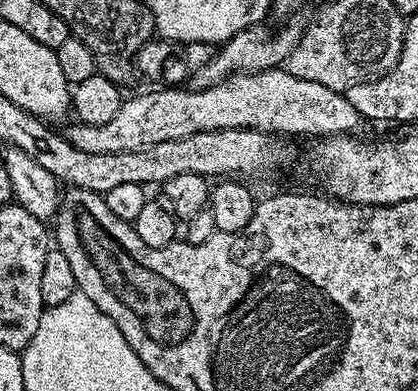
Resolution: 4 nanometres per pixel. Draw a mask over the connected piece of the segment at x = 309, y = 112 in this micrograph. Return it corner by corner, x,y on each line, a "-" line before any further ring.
289,69
261,70
255,74
233,74
223,82
217,82
203,90
189,88
159,88
147,94
138,94
135,98
127,97
123,101
120,112
108,120
108,124
89,126
83,122
74,124
68,130
70,143
83,152
140,152
140,148
152,148
152,144
164,144
164,140
180,140
184,136
192,136
196,132
212,132
213,130
262,130
266,134
294,136
290,134
311,134
317,140
350,136
364,120
348,104
345,93
332,88
324,88
324,84
316,84
316,80
300,80
290,74

